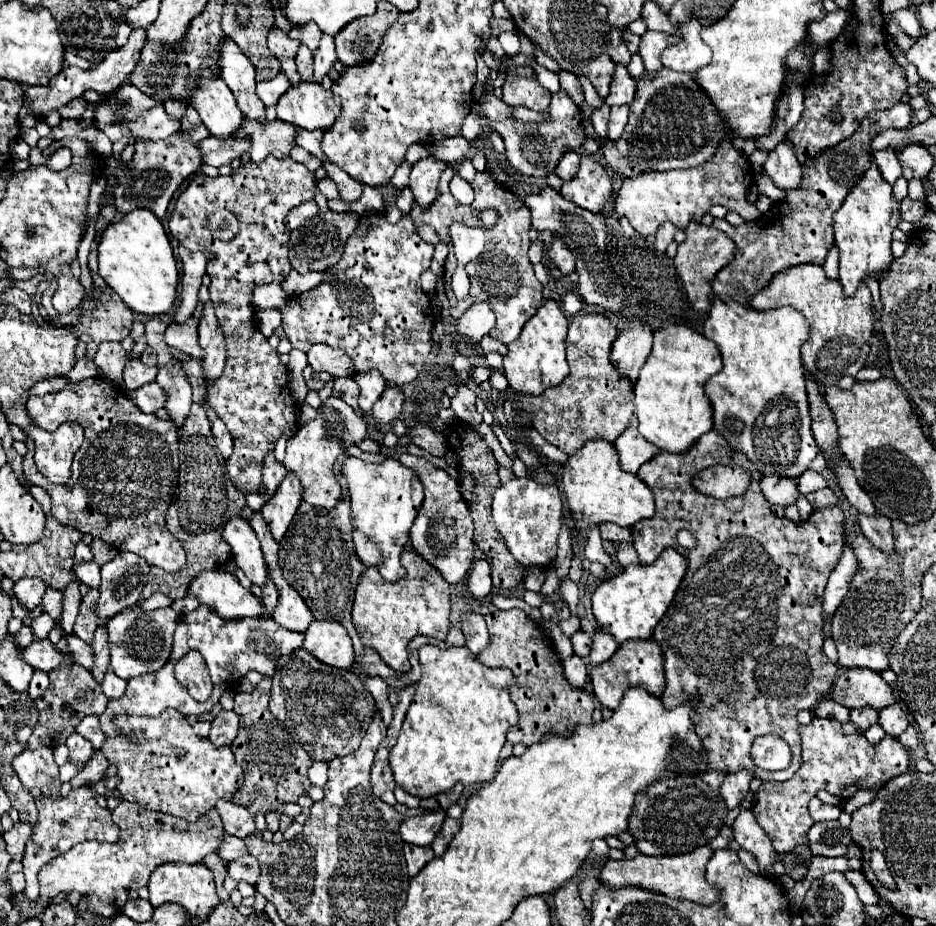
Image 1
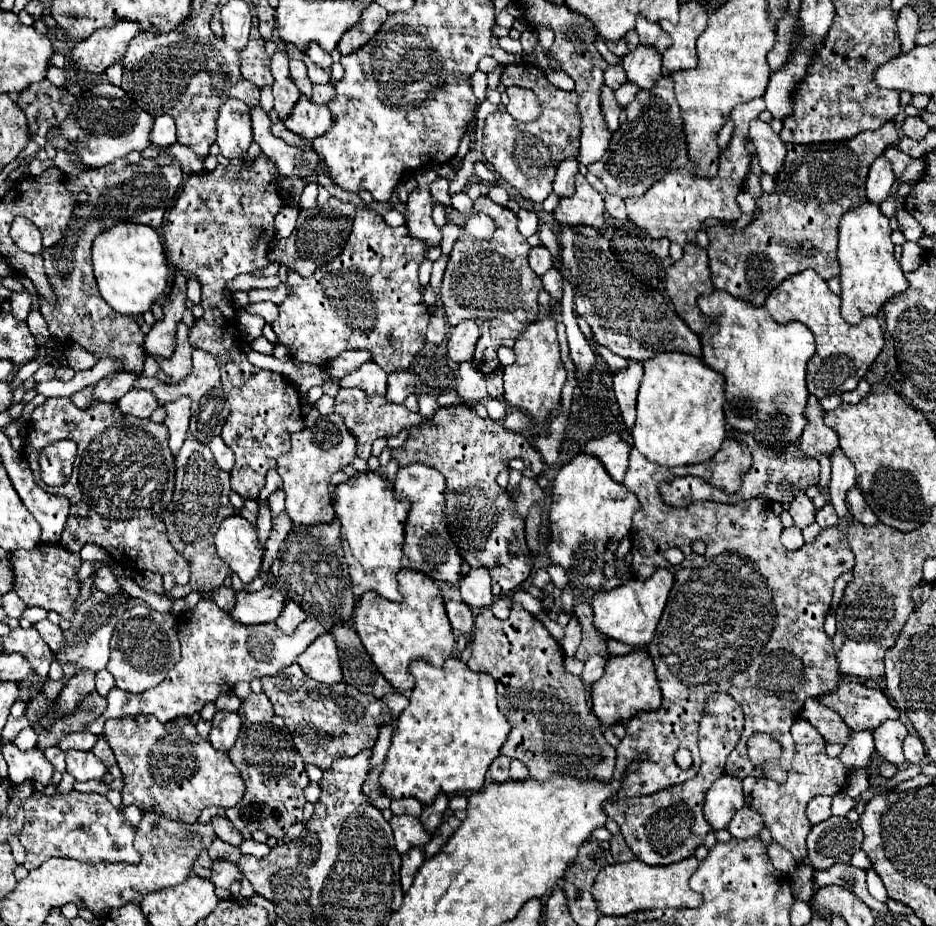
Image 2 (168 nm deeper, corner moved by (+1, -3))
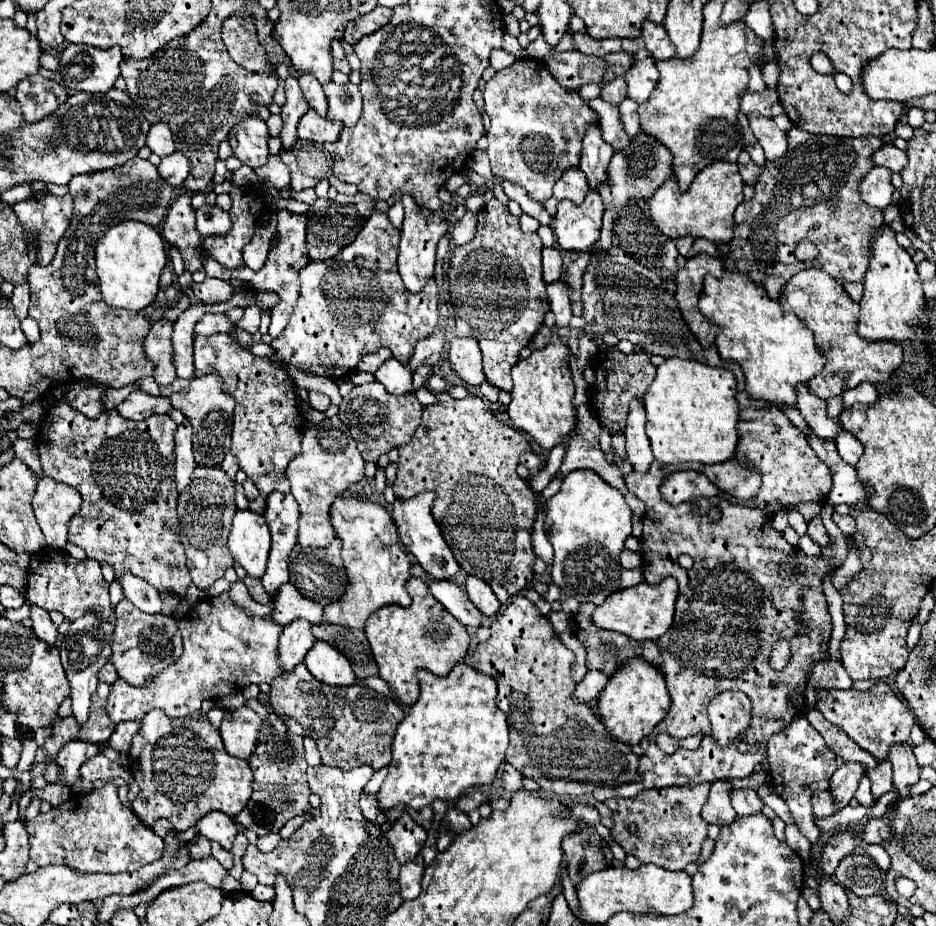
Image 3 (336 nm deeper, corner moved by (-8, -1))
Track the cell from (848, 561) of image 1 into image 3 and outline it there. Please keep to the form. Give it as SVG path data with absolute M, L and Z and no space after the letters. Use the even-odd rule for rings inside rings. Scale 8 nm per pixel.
M840 432L840 436L836 438L836 446L838 446L838 452L840 452L842 460L848 462L848 464L852 464L852 466L856 466L858 458L860 458L862 452L864 452L860 440L854 438L854 436L848 434L848 432Z

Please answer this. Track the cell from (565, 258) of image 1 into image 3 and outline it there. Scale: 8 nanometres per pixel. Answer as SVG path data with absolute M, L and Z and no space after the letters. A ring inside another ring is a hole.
M564 280L552 282L546 288L548 300L550 300L550 310L556 314L556 326L568 326L572 318L572 302L570 302L570 288L566 286Z

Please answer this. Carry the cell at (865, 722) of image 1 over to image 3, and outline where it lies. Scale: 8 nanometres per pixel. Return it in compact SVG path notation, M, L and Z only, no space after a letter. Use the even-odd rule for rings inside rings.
M844 762L842 766L838 766L838 770L834 772L834 776L830 778L830 786L832 786L832 796L838 802L838 810L848 806L848 802L852 800L858 782L862 776L866 776L866 766L858 766L852 762Z

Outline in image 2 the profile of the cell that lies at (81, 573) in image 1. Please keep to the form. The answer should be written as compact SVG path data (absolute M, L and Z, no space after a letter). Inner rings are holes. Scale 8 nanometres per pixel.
M105 566L103 570L97 572L97 578L95 578L95 588L97 590L103 590L105 594L121 594L125 592L117 580L117 576L113 574L113 568L111 566Z

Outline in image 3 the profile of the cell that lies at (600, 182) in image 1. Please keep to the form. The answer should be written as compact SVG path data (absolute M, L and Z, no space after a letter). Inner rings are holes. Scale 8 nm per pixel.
M588 190L582 206L560 202L552 224L556 240L564 250L588 250L600 238L604 204L596 190Z

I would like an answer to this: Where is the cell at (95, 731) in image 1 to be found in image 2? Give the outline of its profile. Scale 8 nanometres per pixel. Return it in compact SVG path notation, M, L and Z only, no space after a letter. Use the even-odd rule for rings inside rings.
M85 730L85 732L77 732L73 736L65 736L57 744L57 748L61 748L63 752L67 752L67 750L91 750L95 746L95 742L97 742L97 738L89 730Z

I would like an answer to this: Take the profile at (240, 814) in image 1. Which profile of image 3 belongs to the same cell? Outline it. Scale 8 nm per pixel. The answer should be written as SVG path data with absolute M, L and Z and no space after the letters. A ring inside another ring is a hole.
M210 812L202 818L202 822L196 824L196 828L200 830L202 836L206 836L212 842L218 842L222 848L230 850L234 844L234 838L238 834L238 826L236 822L222 812Z

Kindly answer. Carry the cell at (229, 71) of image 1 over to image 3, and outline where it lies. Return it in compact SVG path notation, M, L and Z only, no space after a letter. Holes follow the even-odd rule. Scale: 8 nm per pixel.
M296 140L296 144L290 150L282 148L278 156L290 168L292 174L290 184L298 192L314 188L320 180L332 176L332 158L322 144Z

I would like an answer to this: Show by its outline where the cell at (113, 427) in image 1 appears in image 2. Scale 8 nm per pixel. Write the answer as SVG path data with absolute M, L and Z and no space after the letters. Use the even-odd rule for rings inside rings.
M47 398L31 414L23 446L37 484L43 486L39 476L39 452L47 444L65 438L75 440L79 446L73 474L67 484L45 488L47 492L63 494L71 502L71 514L59 544L69 552L79 552L85 544L97 544L107 550L119 566L173 574L175 584L187 584L189 566L169 544L165 524L159 520L171 502L175 486L175 458L167 446L169 434L165 424L125 416L117 404L95 404L85 412L77 408L71 398Z

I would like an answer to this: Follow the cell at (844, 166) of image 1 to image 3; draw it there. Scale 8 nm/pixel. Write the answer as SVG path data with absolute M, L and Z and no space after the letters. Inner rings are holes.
M792 126L788 130L788 152L774 162L766 162L756 184L754 200L742 202L736 208L734 238L724 266L750 276L772 300L780 296L790 276L804 268L820 268L840 284L862 282L868 268L870 234L882 226L884 220L882 210L874 210L862 202L858 182L874 168L872 156L882 144L884 140L878 136L816 136ZM772 238L776 248L772 248ZM802 240L816 244L816 260L802 262L794 256Z

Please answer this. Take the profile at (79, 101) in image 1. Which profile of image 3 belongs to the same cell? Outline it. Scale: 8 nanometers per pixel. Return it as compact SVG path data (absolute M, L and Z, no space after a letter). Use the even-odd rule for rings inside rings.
M40 74L22 80L16 88L16 100L22 106L24 120L34 124L46 116L50 116L58 106L62 106L68 98L68 90L54 80L42 78Z

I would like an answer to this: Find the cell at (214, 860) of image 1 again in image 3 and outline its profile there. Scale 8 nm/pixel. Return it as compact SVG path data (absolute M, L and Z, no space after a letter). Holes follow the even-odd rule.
M196 836L192 840L192 846L190 846L190 856L194 860L198 858L208 858L210 856L210 848L212 848L212 842L208 838L202 838L202 836Z

